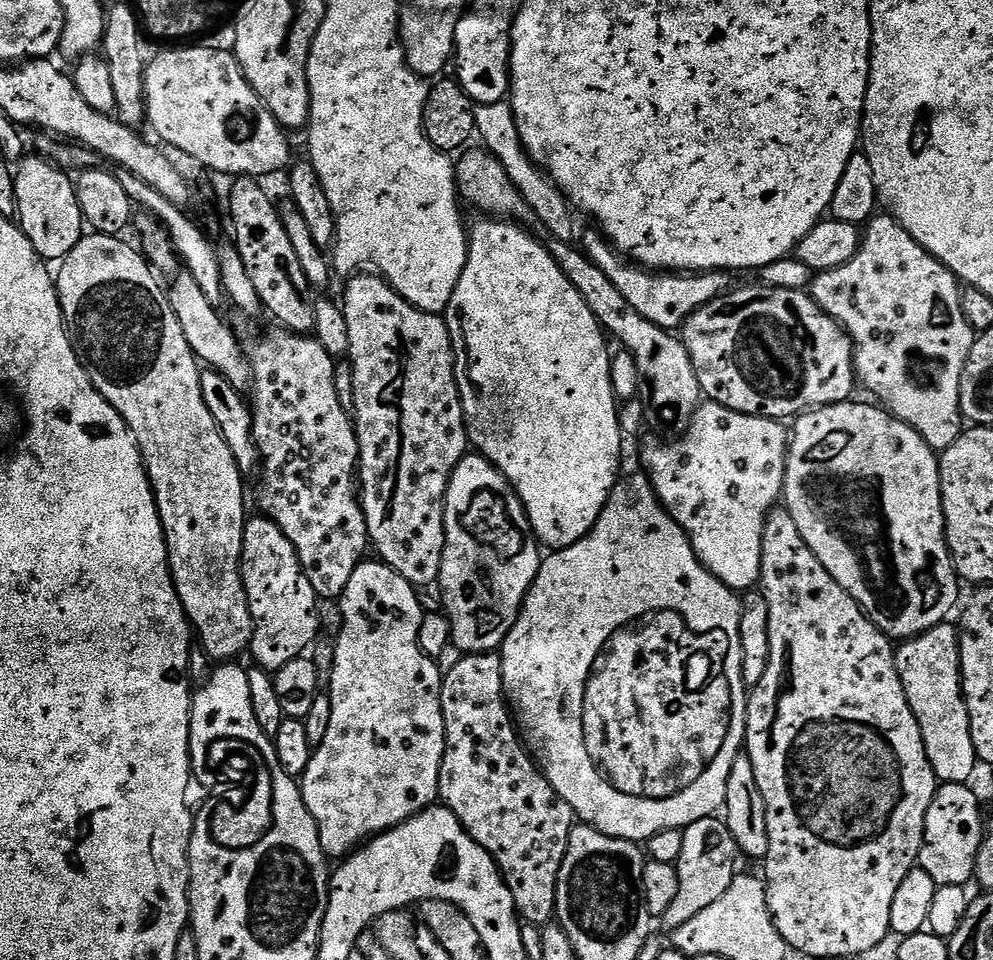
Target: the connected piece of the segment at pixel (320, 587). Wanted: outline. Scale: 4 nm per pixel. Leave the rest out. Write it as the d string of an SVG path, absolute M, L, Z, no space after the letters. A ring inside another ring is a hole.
M275 330L276 332L268 332L256 345L249 347L247 349L246 355L248 357L249 366L252 367L252 386L250 389L250 395L252 395L252 400L250 396L250 409L252 414L252 437L256 443L256 449L260 451L260 459L262 461L262 471L259 473L258 481L260 480L260 508L259 511L263 515L267 516L268 519L275 522L275 524L286 534L286 538L290 538L290 546L294 546L294 550L298 554L298 562L304 568L304 573L306 578L310 578L310 586L314 586L317 597L319 599L330 599L334 601L339 601L340 595L346 590L346 582L350 582L350 574L354 574L356 567L365 559L366 553L364 551L369 551L370 541L368 538L368 527L366 526L366 518L364 517L364 509L362 507L361 497L358 495L358 465L360 463L360 444L356 441L356 425L354 423L353 417L350 415L349 409L346 407L344 409L344 404L340 401L340 392L336 389L336 364L337 361L329 354L328 351L322 345L317 342L315 338L308 334L297 334L287 330Z

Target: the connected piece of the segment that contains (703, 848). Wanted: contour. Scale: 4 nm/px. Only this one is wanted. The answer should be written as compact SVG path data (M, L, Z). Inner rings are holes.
M719 815L707 816L683 829L682 854L676 860L678 874L678 894L674 902L670 902L670 910L662 917L662 924L668 930L682 926L682 922L690 922L701 910L706 910L713 902L718 902L726 890L730 890L730 882L738 874L736 856L738 849L734 842L734 834L730 834L727 823Z

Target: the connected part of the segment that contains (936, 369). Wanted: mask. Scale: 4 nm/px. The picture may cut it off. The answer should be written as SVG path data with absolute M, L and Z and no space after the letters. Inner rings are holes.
M887 214L873 215L872 219L867 221L866 227L862 232L860 249L856 251L854 258L850 258L850 262L846 262L846 266L838 266L834 270L815 273L810 285L812 301L827 316L837 320L844 327L850 339L852 339L852 371L856 374L859 387L862 386L866 391L873 392L877 396L875 399L887 411L891 412L902 423L912 427L933 450L949 448L958 439L962 431L960 383L962 382L964 367L970 358L970 350L976 341L977 333L972 331L972 323L966 318L966 314L962 310L962 302L960 301L961 291L961 281L957 280L955 274L942 261L931 256L917 240L910 238L908 231L893 216Z

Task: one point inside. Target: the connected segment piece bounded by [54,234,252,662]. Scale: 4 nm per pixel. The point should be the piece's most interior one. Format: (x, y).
(122, 327)

